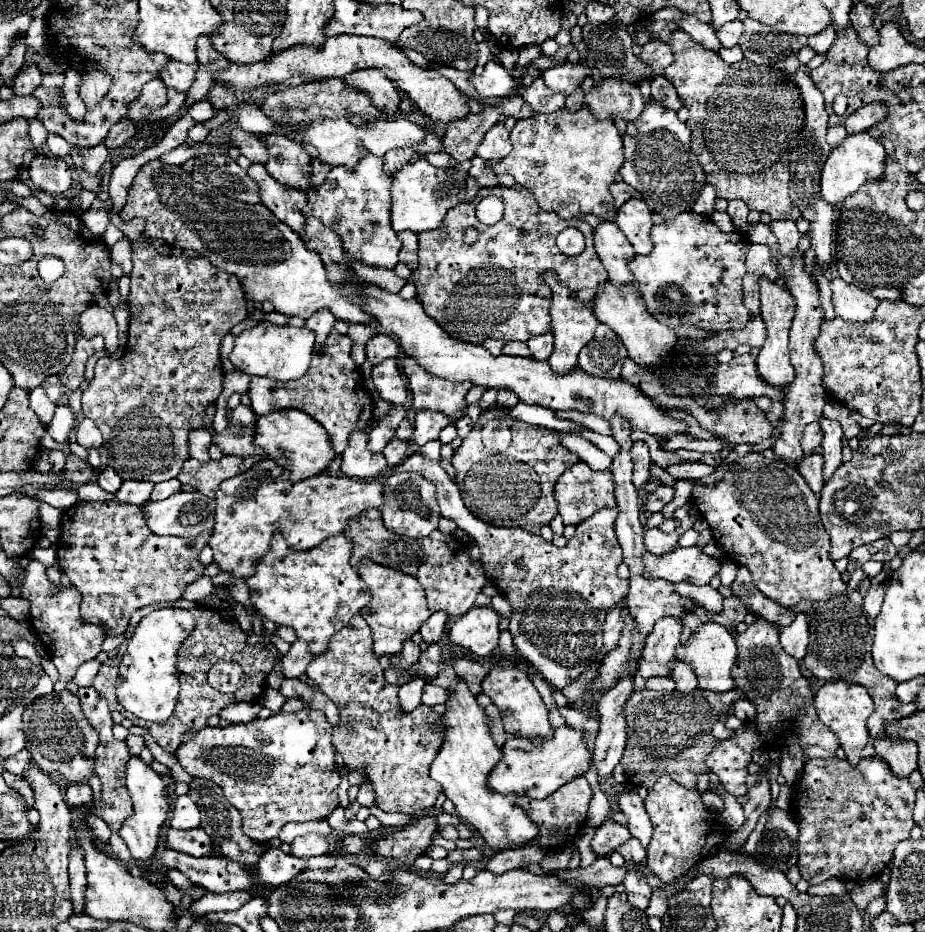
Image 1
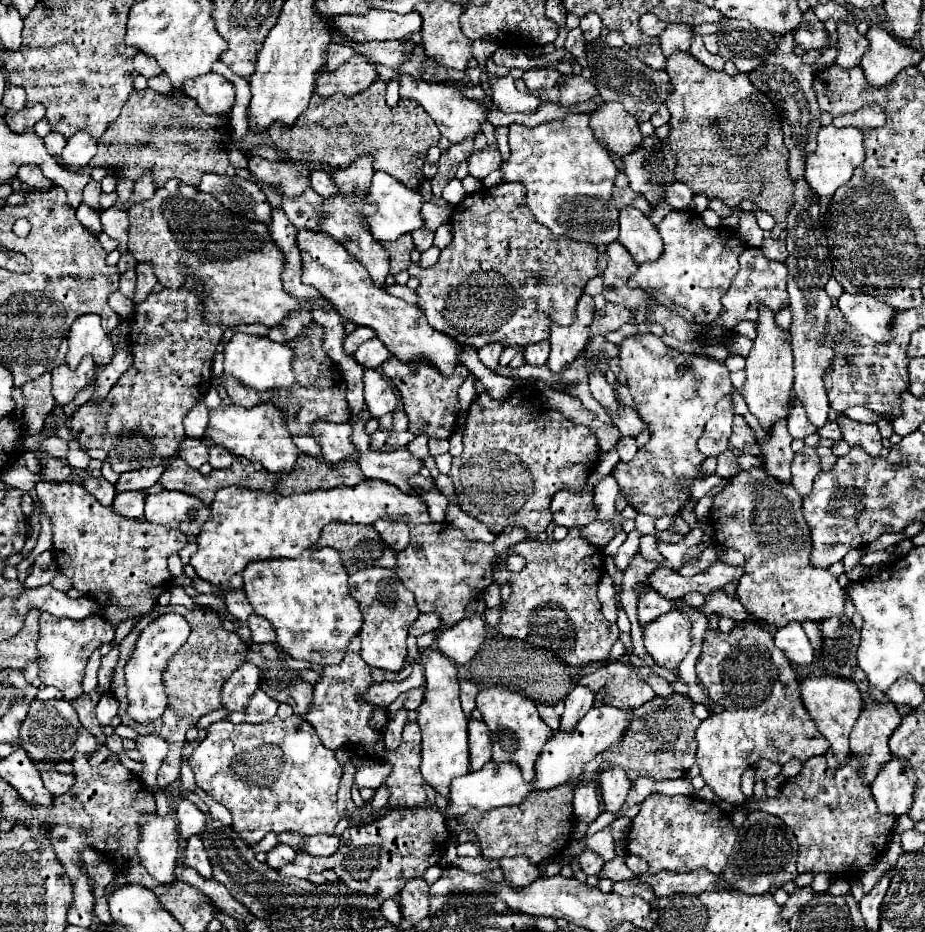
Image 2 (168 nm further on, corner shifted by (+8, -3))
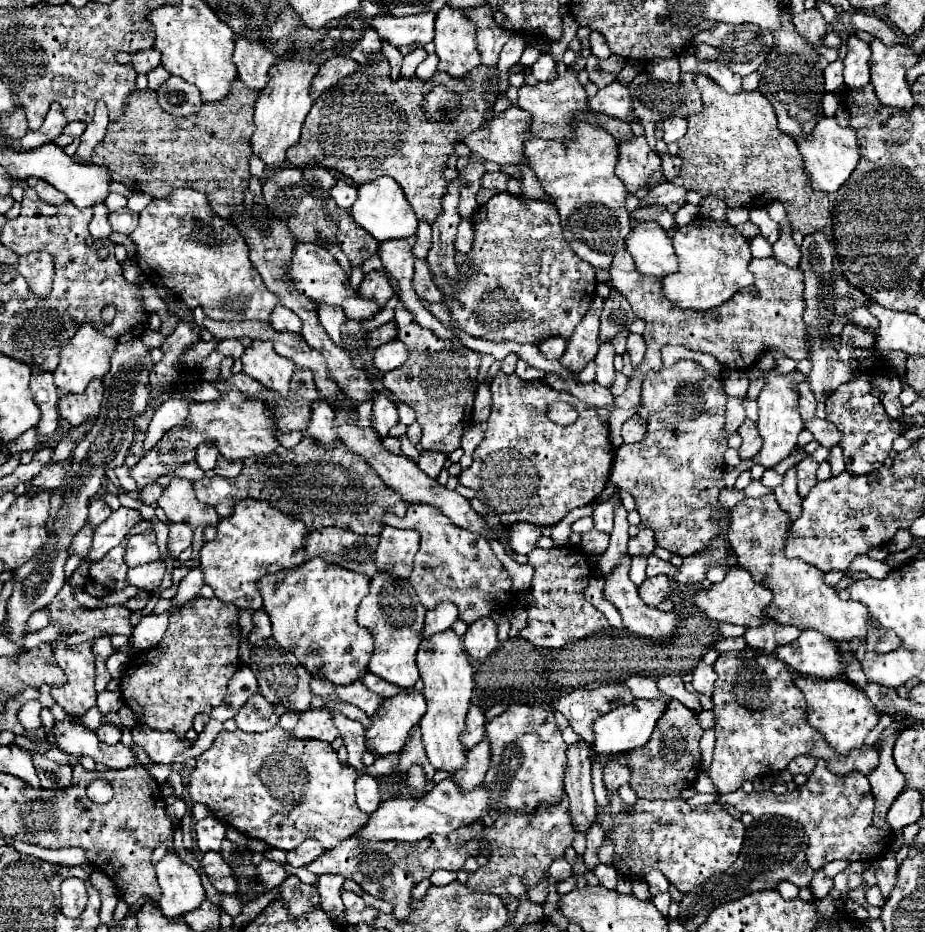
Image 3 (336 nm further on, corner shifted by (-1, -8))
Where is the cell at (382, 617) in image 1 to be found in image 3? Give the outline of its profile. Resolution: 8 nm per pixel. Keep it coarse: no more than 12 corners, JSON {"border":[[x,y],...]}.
{"border":[[371,579],[357,623],[375,639],[369,671],[419,681],[421,607],[409,581]]}

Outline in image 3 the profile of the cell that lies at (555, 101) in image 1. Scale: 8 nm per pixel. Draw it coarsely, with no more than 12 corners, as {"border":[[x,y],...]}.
{"border":[[543,53],[531,73],[549,83],[557,77],[557,63]]}

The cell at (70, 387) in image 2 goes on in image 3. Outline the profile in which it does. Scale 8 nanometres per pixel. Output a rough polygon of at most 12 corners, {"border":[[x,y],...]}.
{"border":[[101,379],[83,393],[61,397],[59,415],[69,425],[99,415]]}

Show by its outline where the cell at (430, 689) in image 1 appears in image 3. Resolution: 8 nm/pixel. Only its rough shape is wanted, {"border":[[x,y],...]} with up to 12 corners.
{"border":[[417,691],[381,703],[365,729],[365,747],[377,757],[399,753],[425,715]]}

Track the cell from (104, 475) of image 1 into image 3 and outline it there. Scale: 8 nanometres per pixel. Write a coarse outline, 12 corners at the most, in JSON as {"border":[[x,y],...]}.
{"border":[[101,497],[89,505],[87,523],[95,529],[109,515],[111,509]]}

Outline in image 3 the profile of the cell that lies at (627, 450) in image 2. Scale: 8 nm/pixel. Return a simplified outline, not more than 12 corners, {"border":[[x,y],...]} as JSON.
{"border":[[641,415],[623,425],[625,443],[643,441],[647,425]]}

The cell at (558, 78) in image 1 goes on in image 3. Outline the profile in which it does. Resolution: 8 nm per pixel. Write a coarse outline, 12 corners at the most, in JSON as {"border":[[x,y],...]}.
{"border":[[619,81],[589,99],[597,113],[635,121],[631,93]]}

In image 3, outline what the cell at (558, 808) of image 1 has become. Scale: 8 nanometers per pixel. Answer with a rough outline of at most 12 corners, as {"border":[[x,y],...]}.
{"border":[[569,801],[501,813],[483,833],[489,865],[471,893],[507,899],[507,877],[533,889],[575,831]]}

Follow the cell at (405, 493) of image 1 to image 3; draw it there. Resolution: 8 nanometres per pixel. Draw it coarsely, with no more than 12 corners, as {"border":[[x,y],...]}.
{"border":[[383,527],[375,551],[379,571],[409,579],[419,533]]}

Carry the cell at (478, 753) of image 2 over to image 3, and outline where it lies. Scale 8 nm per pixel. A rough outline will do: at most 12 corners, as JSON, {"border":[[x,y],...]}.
{"border":[[483,739],[467,753],[467,763],[451,773],[461,791],[473,791],[489,767]]}

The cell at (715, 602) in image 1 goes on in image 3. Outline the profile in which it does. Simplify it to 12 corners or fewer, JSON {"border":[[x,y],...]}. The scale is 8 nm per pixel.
{"border":[[755,649],[713,667],[719,793],[817,755],[869,775],[879,753],[839,757],[809,725],[791,671]]}

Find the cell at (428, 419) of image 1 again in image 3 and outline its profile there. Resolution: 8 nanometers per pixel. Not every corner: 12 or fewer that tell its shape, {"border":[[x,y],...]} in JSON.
{"border":[[423,451],[417,465],[437,479],[445,457],[443,453]]}

